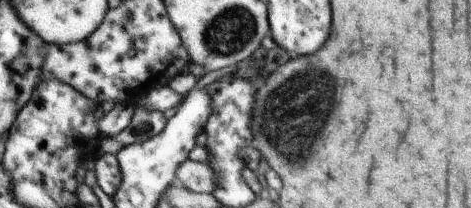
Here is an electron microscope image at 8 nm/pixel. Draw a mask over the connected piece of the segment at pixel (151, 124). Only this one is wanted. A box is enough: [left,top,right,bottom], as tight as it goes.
[111,107,167,147]

